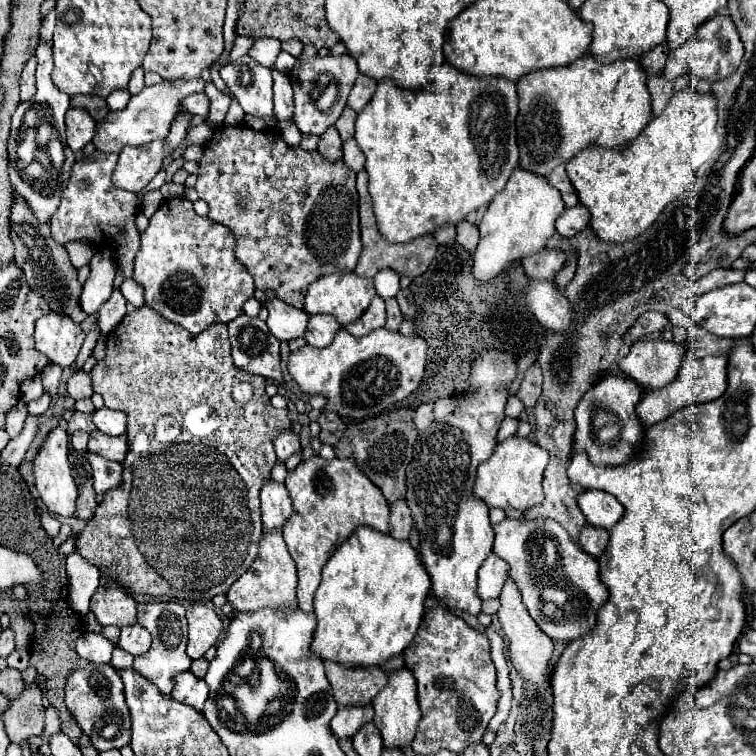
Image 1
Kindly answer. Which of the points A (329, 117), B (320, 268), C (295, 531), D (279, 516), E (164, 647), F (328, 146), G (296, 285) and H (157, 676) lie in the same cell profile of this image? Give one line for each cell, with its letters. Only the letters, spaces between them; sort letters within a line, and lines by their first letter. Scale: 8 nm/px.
A
B G
C
D
E H
F

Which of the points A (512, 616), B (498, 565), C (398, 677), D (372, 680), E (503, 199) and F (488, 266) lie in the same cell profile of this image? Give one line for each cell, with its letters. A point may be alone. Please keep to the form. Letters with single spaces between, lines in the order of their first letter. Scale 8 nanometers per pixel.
A
B
C
D
E F

